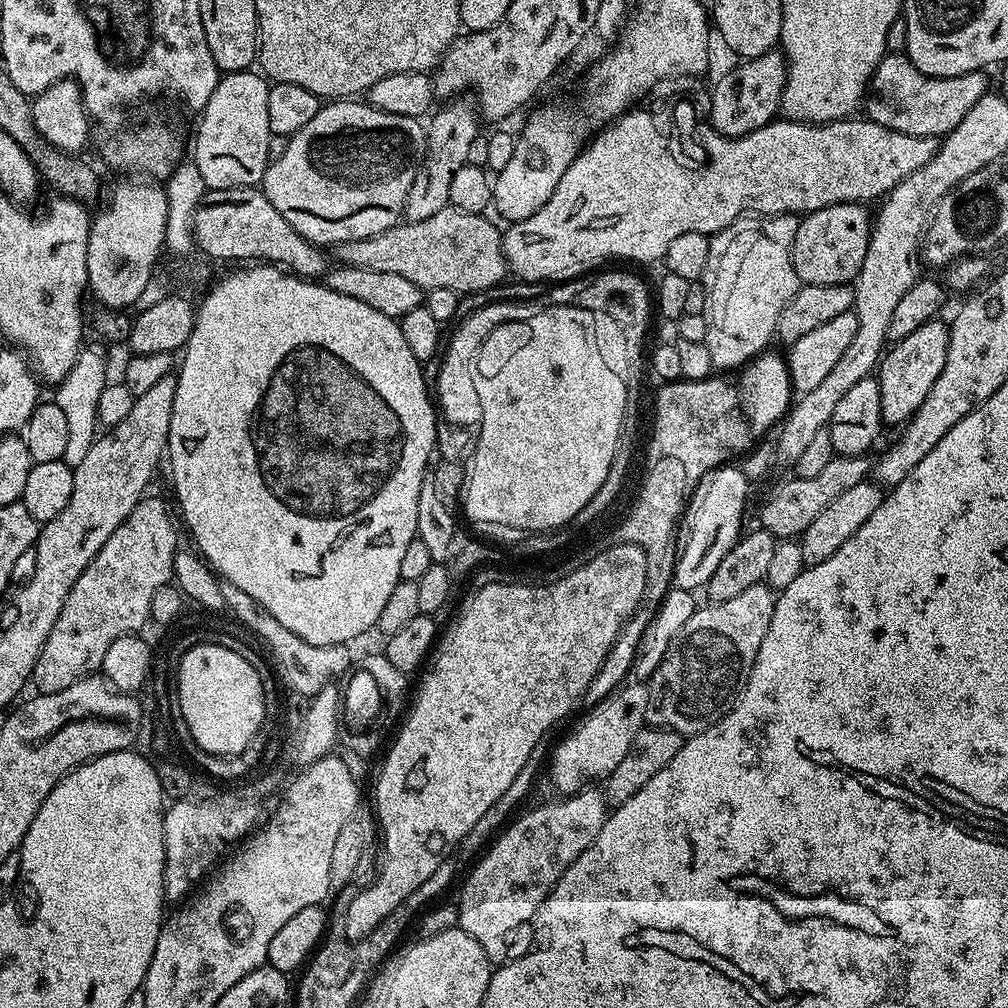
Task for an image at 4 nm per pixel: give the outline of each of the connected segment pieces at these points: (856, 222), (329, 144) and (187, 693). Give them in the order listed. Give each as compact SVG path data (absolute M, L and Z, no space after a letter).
M863 203L835 204L826 206L817 212L807 213L800 220L798 234L794 234L792 247L792 265L801 284L847 284L855 281L862 262L866 258L868 239L872 237L873 217L867 212Z
M356 98L325 103L302 130L289 137L286 154L264 171L262 191L274 210L317 246L335 246L354 238L370 238L401 223L416 171L428 154L425 125L415 116L399 116Z
M211 642L199 643L192 648L185 648L182 652L180 665L174 668L177 676L178 698L180 699L180 710L182 717L194 736L194 741L204 751L211 755L223 757L236 756L245 751L251 741L258 734L259 728L264 720L264 683L254 666L250 666L240 653L226 649L222 645Z

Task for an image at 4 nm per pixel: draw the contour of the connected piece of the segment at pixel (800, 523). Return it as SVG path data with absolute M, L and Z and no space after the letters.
M833 455L830 462L814 478L798 478L793 475L785 484L780 484L772 492L772 497L760 508L759 527L777 538L799 538L822 514L826 502L830 498L838 498L842 490L850 490L850 486L858 486L858 482L869 479L870 460L867 455L862 456L838 456Z

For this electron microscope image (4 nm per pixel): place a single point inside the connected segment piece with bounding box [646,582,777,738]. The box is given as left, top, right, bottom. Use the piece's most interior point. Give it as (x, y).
(706, 663)

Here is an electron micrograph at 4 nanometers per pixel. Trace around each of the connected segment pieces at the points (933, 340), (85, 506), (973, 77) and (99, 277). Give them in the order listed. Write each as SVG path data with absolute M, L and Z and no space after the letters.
M937 318L918 326L914 334L895 341L885 351L878 365L878 379L882 394L881 421L885 425L900 424L904 426L926 402L926 394L930 394L930 386L938 382L938 374L942 374L942 366L946 366L946 358L950 350L950 328L943 319Z
M169 374L159 379L152 389L146 390L146 394L135 397L130 414L109 427L108 436L101 435L96 439L86 458L72 469L74 490L70 490L70 502L66 502L66 510L62 510L58 518L41 527L32 552L34 569L28 578L30 583L36 584L36 580L78 582L78 574L82 574L82 570L90 566L94 554L106 546L106 538L122 526L138 501L144 499L149 491L148 483L168 451L175 389L175 375Z
M885 54L878 62L866 93L867 119L890 130L915 136L943 138L970 114L978 98L989 95L988 80L983 71L957 76L927 76L912 65L904 54Z
M124 178L121 184L116 184L112 188L112 193L108 196L108 205L101 210L100 213L93 215L90 220L90 227L88 229L88 282L87 287L90 292L93 292L98 299L101 300L103 307L108 310L128 310L131 304L135 305L140 299L142 290L146 290L146 282L150 282L154 278L154 273L152 272L156 268L156 259L160 256L160 248L165 247L164 235L166 234L166 194L164 193L163 187L156 182L136 182L140 184L131 184L131 179Z

